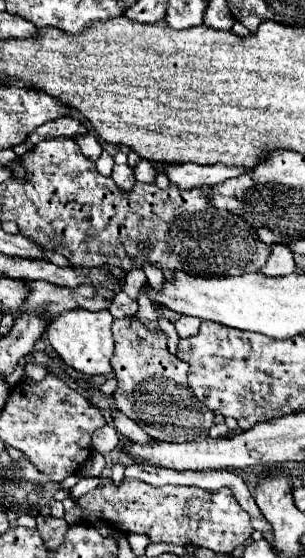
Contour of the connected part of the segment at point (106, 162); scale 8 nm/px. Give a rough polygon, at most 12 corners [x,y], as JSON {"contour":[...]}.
{"contour":[[107,152],[95,164],[99,174],[109,176],[115,162]]}

